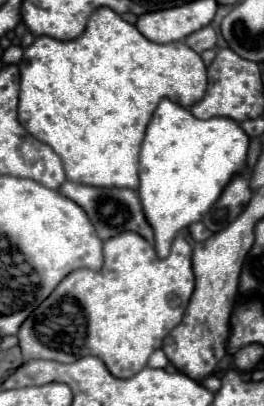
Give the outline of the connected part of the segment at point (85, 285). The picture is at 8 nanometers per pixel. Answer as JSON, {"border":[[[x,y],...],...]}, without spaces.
{"border":[[[123,231],[121,235],[101,241],[101,269],[77,269],[69,273],[21,325],[17,337],[23,361],[51,359],[59,363],[73,363],[85,355],[95,355],[107,365],[107,369],[115,377],[127,379],[147,365],[149,355],[159,349],[167,333],[181,323],[189,297],[195,289],[195,277],[191,269],[191,245],[187,243],[187,239],[179,235],[173,241],[169,257],[165,259],[159,259],[153,247],[135,231]]]}

